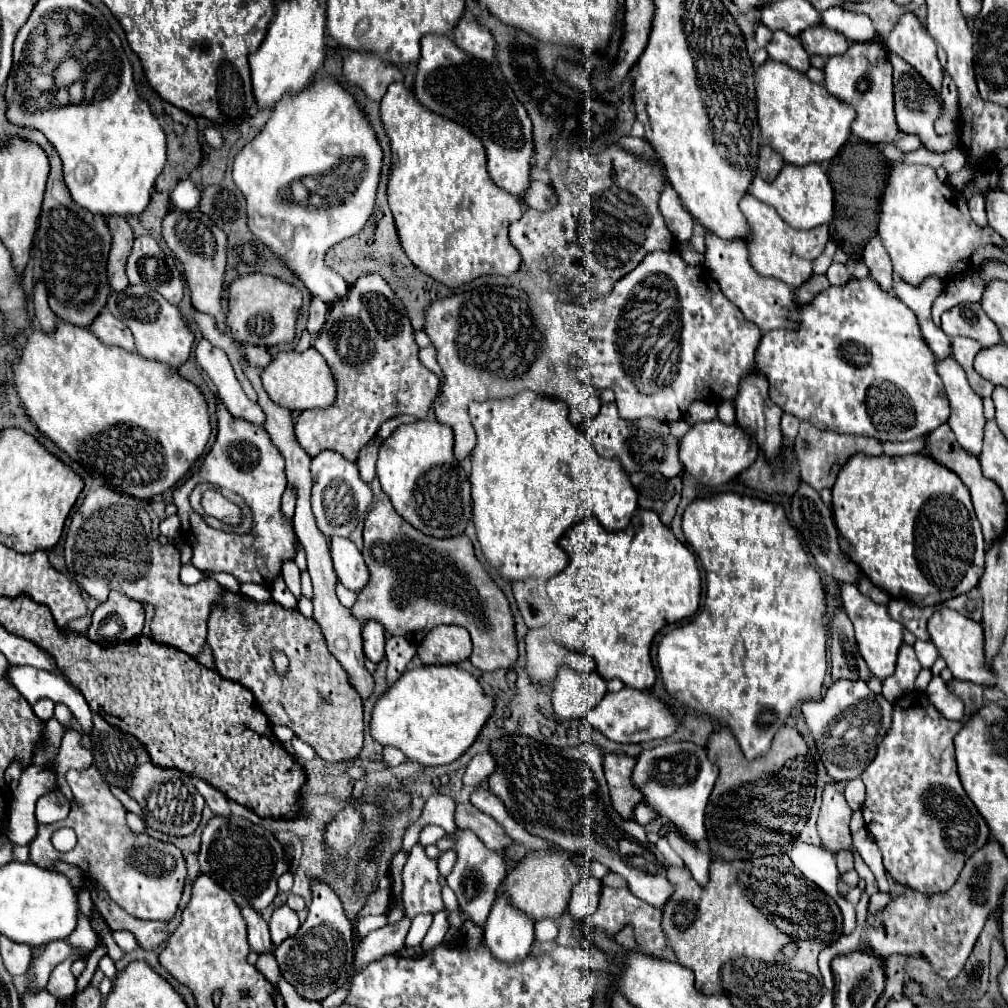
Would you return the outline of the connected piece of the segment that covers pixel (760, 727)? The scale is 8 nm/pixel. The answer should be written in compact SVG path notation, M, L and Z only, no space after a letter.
M721 492L721 494L711 496L711 498L697 498L683 512L683 534L685 534L687 542L693 546L695 554L699 556L699 560L705 568L707 596L705 596L703 612L699 612L693 622L689 622L685 626L679 626L679 628L671 630L669 634L665 634L661 644L659 644L657 662L659 662L663 682L665 682L665 690L673 698L677 698L681 704L687 704L689 708L693 708L697 712L709 714L719 724L729 726L731 732L735 734L737 742L741 744L743 754L747 758L755 758L755 756L765 754L769 750L775 732L783 726L785 718L791 714L791 710L797 702L819 700L821 698L821 686L823 686L827 672L827 622L825 622L827 604L825 604L825 590L823 590L823 584L821 584L821 576L811 566L809 556L805 554L795 528L789 524L787 516L785 516L783 506L775 504L775 502L767 502L767 500L753 498L753 496L739 494L739 492Z

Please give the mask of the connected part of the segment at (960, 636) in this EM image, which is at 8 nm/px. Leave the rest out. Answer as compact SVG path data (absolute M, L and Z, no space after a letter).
M941 608L929 618L927 630L931 634L931 642L937 646L939 654L943 656L947 668L953 672L955 678L975 682L981 686L995 686L995 674L991 666L983 662L983 628L979 622L973 622L955 610Z

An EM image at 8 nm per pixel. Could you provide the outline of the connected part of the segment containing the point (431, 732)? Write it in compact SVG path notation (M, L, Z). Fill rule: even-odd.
M461 664L421 666L405 670L377 700L371 734L381 746L391 744L419 764L451 764L475 742L493 710L493 696L485 694L479 680Z

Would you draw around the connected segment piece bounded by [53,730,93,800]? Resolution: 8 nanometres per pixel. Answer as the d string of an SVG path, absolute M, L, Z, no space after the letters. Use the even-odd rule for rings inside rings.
M67 730L65 736L63 736L59 754L57 754L55 762L53 762L55 764L55 772L57 772L57 786L69 800L75 800L75 798L73 798L73 792L71 792L69 784L65 782L65 772L71 770L71 768L87 770L89 764L91 764L89 760L93 758L89 750L81 748L79 740L81 740L81 736L75 730Z

